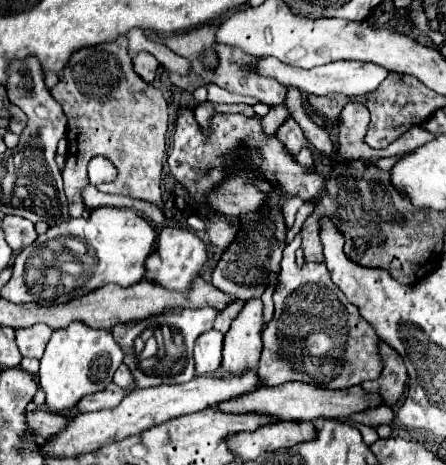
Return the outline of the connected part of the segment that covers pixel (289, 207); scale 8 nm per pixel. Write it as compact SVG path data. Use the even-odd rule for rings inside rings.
M299 197L284 198L282 203L282 211L284 215L284 221L288 229L292 227L295 221L296 213L303 203L303 200Z

